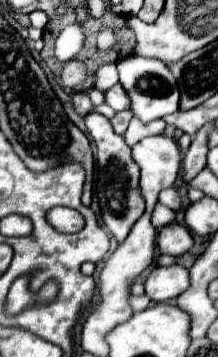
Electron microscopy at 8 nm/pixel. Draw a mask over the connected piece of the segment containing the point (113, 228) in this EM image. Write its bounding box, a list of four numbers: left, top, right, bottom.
[84,111,146,243]

